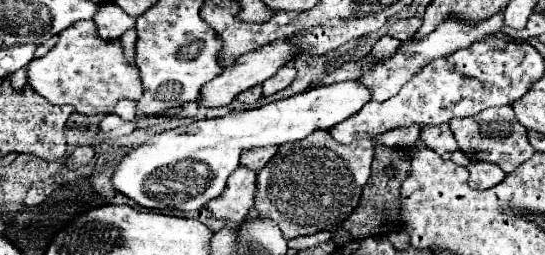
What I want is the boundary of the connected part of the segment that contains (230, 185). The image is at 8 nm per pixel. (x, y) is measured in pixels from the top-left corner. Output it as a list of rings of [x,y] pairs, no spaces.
[[[238,167],[228,177],[224,193],[206,205],[210,217],[240,225],[242,219],[248,215],[248,209],[252,209],[254,185],[256,185],[256,173]]]

